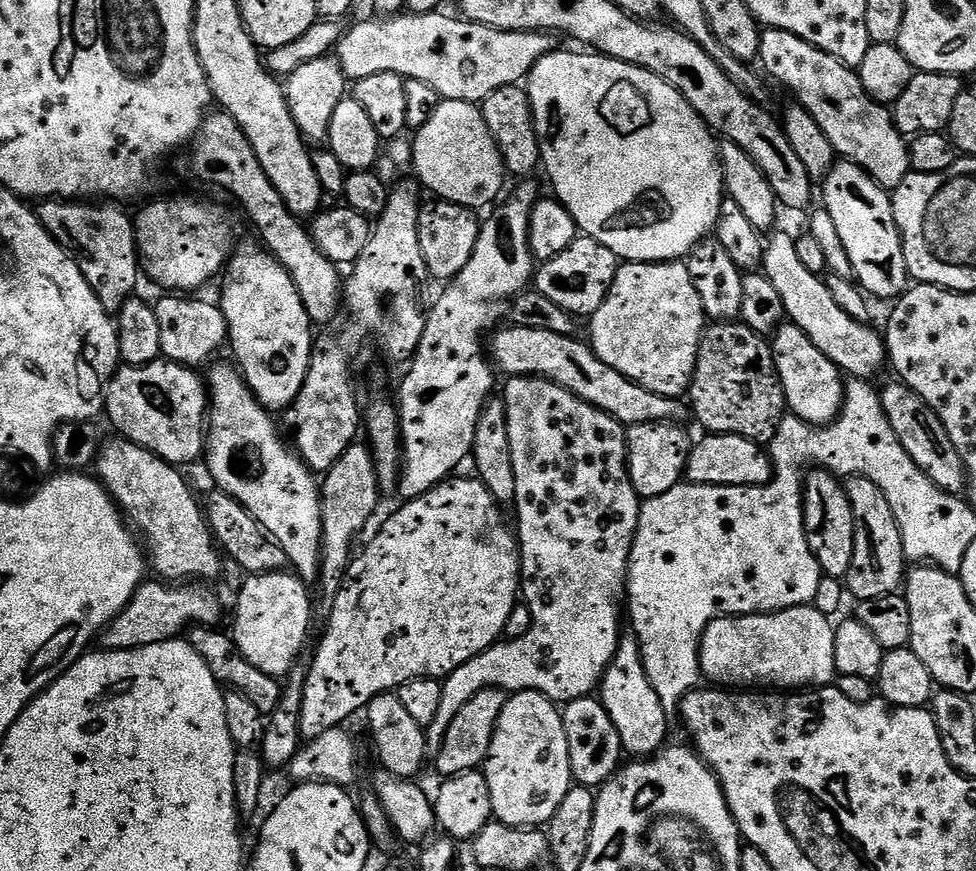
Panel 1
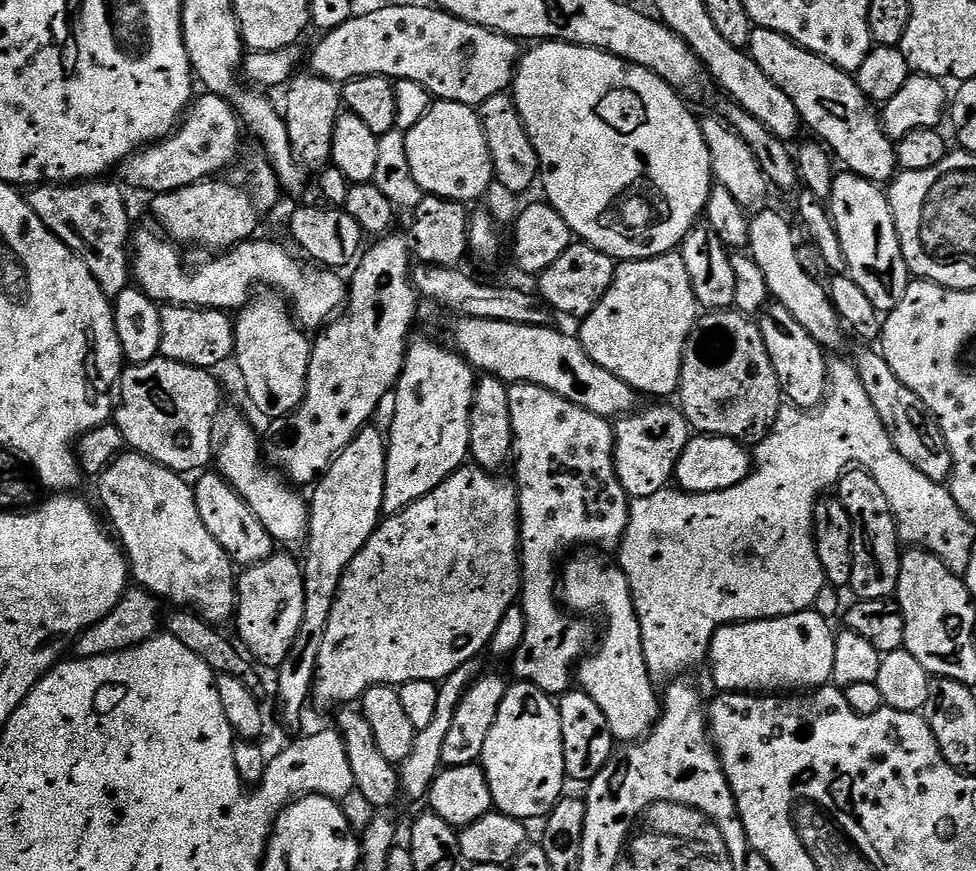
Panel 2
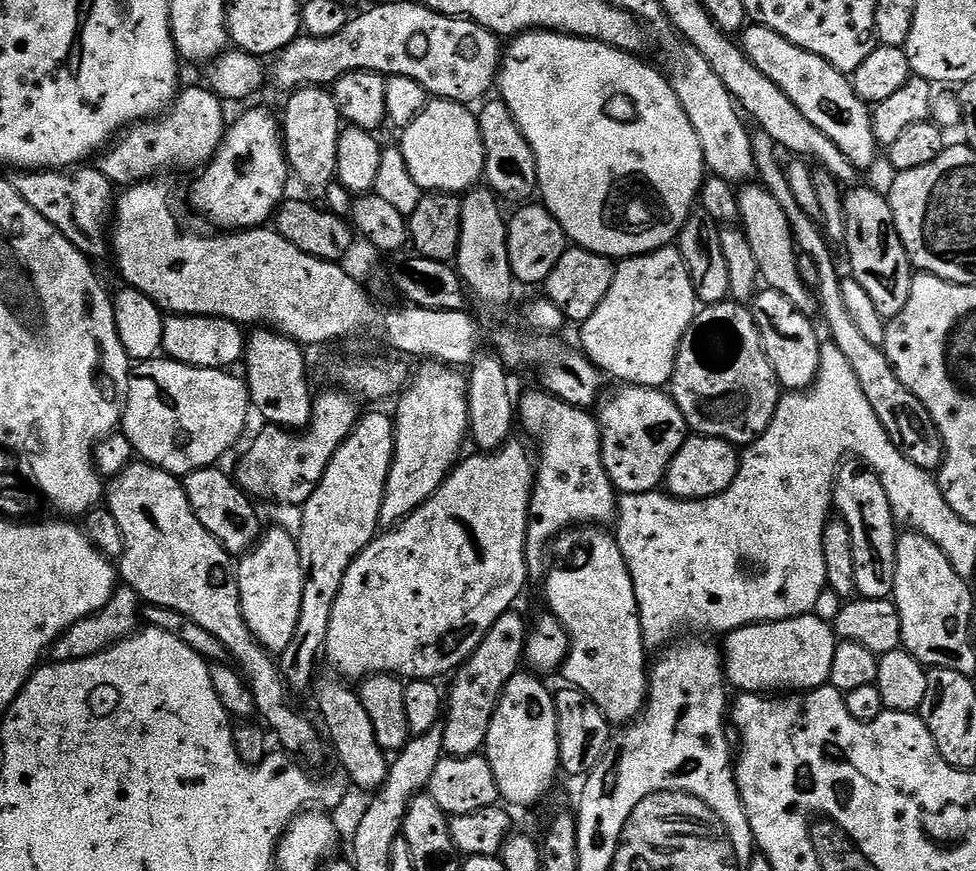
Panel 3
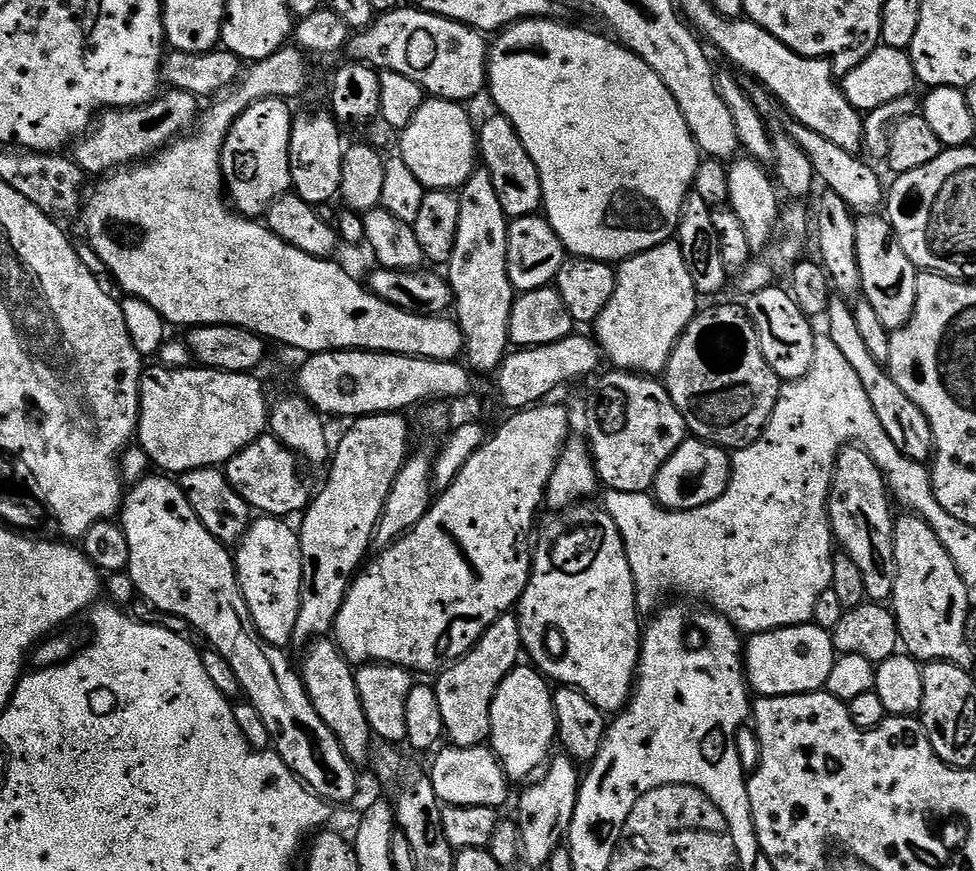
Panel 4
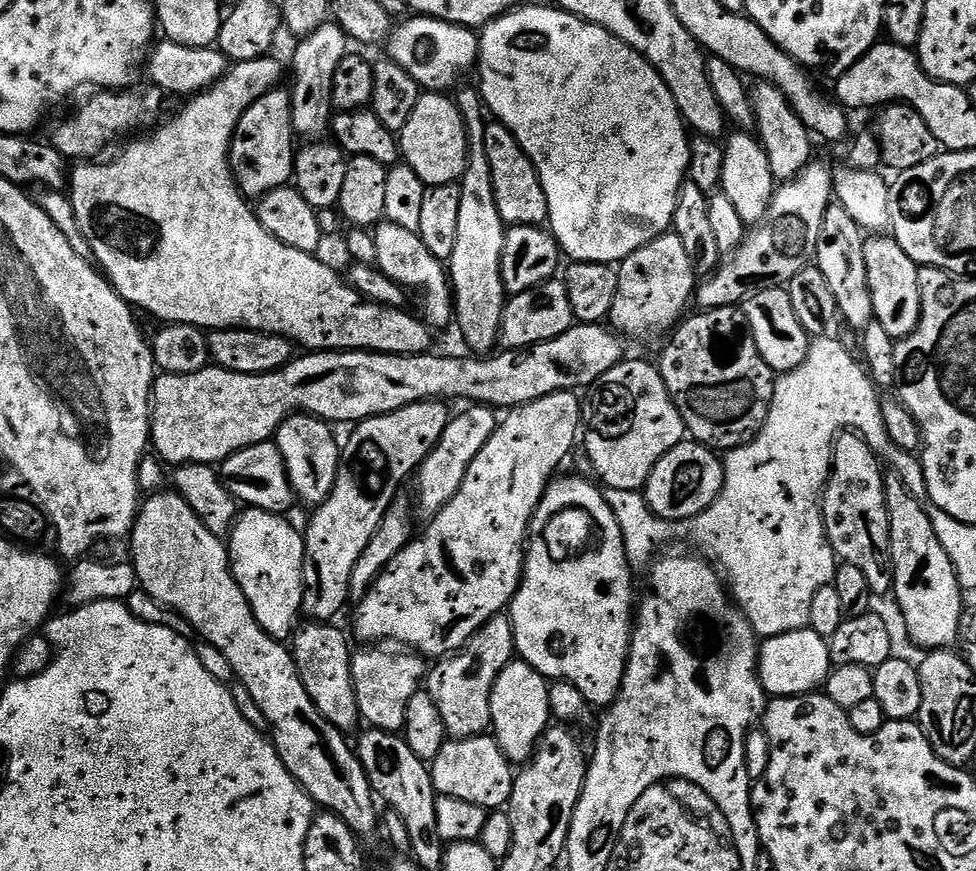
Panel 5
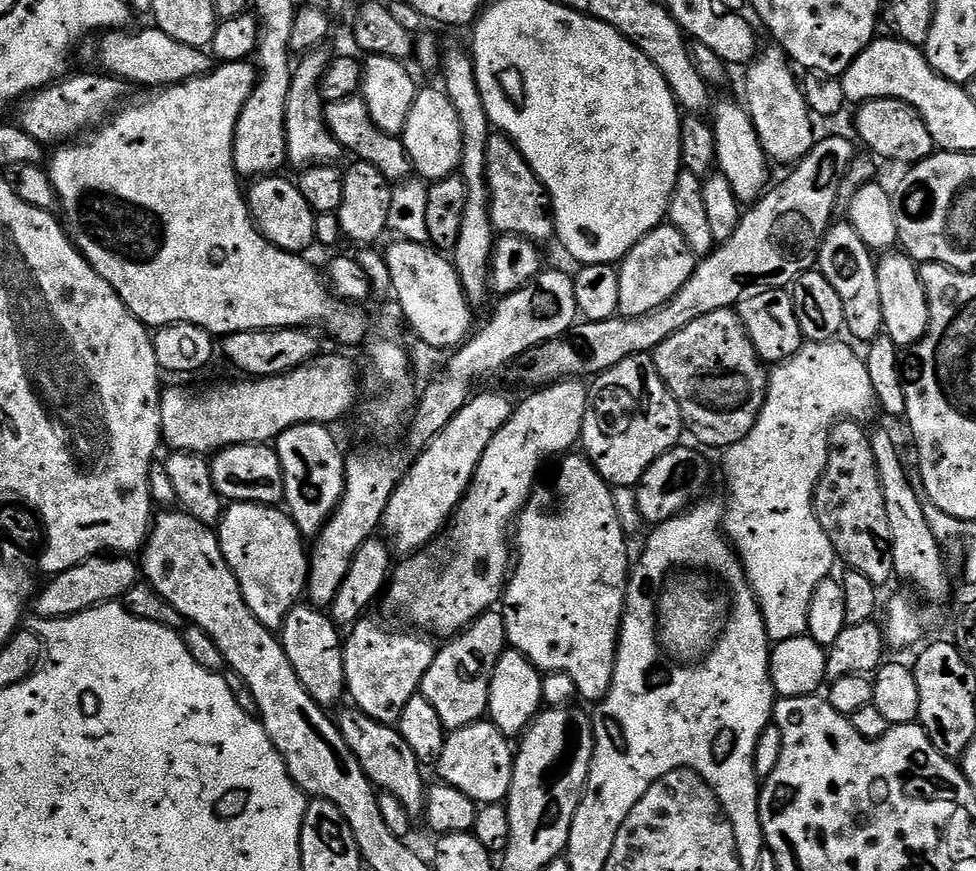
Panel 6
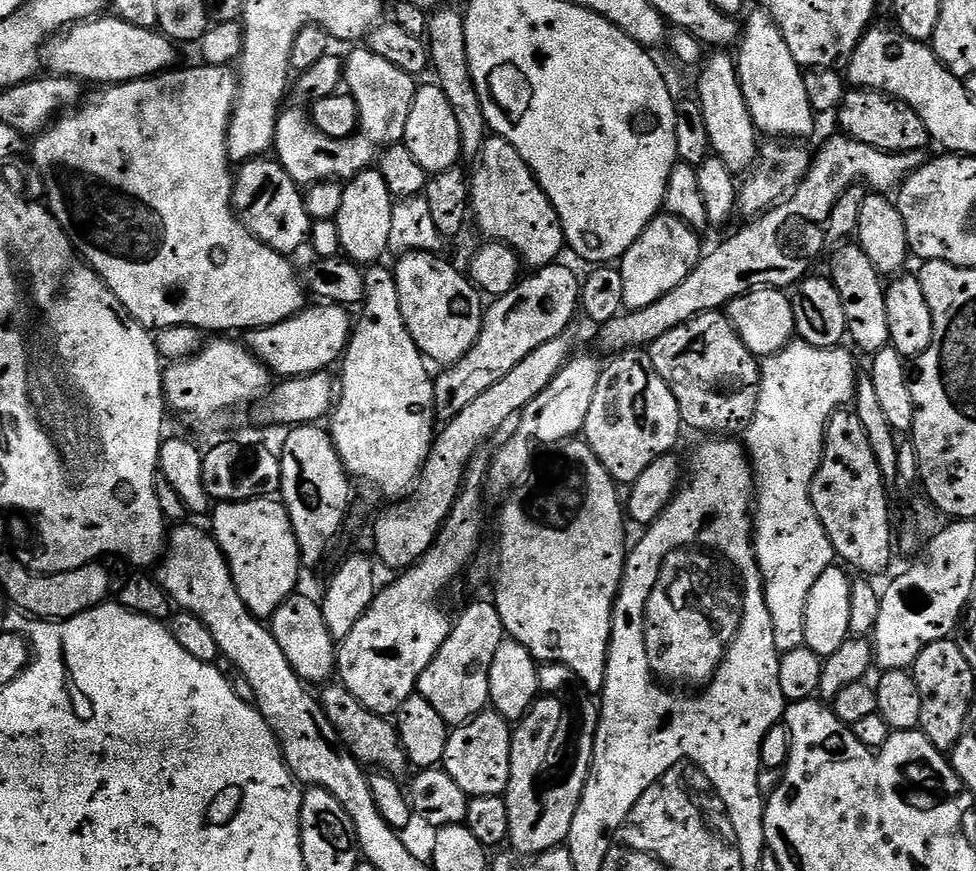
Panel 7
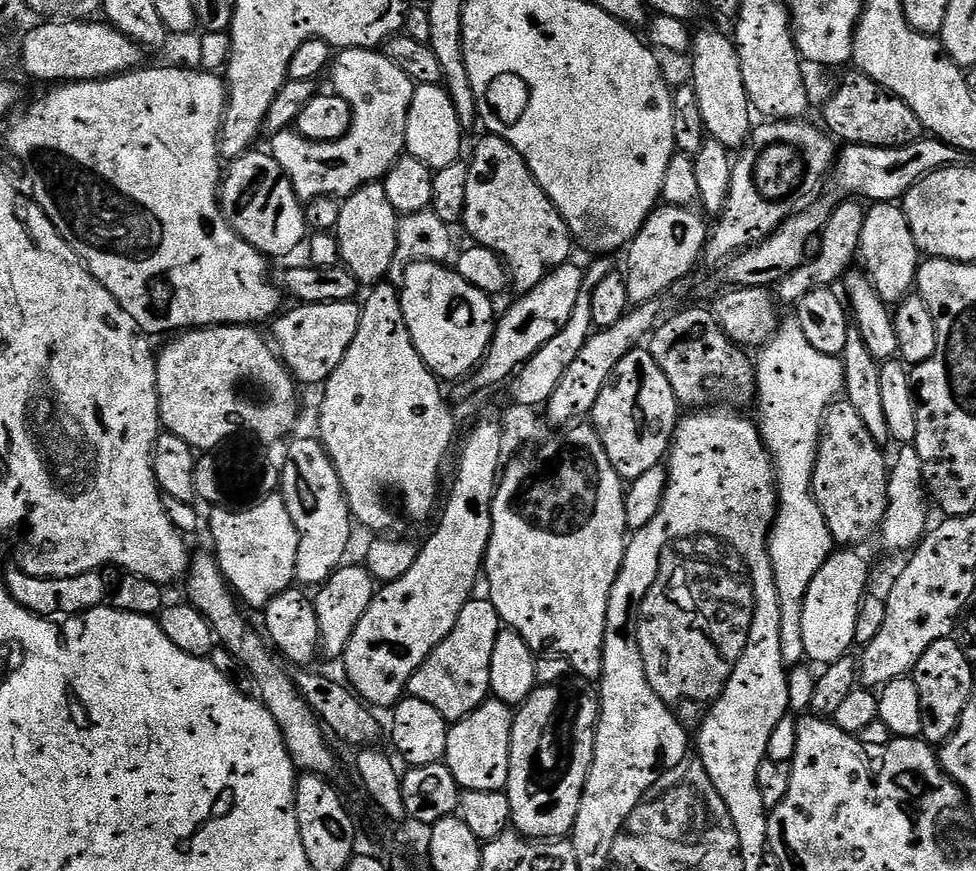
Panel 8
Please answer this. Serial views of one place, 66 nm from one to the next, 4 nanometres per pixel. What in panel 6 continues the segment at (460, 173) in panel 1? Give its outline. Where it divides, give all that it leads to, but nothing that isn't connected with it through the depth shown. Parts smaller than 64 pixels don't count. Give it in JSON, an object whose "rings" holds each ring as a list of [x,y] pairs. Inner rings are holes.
{"rings":[[[421,87],[417,91],[402,139],[419,179],[425,182],[441,180],[459,169],[462,158],[462,126],[458,126],[458,114],[454,111],[450,98],[439,87]]]}

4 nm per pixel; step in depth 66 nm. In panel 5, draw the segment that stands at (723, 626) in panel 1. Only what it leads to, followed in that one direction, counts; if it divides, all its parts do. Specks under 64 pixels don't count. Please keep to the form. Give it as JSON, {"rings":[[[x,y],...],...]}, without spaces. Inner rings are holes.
{"rings":[[[806,627],[797,632],[769,636],[759,645],[760,684],[772,698],[807,696],[823,689],[824,681],[834,665],[825,637]]]}

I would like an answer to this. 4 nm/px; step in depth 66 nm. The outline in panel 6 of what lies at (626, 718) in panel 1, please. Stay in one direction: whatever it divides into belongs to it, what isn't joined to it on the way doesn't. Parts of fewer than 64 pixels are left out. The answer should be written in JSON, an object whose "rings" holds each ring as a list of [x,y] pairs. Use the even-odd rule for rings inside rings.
{"rings":[[[564,454],[555,461],[556,469],[545,475],[532,489],[527,504],[520,509],[520,515],[515,521],[514,528],[514,567],[510,572],[510,579],[502,593],[502,615],[504,625],[508,631],[508,644],[515,651],[521,652],[535,668],[541,673],[561,672],[570,678],[574,678],[574,686],[581,697],[599,702],[610,690],[614,678],[614,666],[616,665],[616,643],[620,641],[620,619],[624,616],[624,599],[628,596],[628,577],[630,575],[630,559],[628,560],[628,544],[624,527],[620,525],[620,519],[614,506],[612,497],[613,489],[596,472],[594,465],[583,454]]]}

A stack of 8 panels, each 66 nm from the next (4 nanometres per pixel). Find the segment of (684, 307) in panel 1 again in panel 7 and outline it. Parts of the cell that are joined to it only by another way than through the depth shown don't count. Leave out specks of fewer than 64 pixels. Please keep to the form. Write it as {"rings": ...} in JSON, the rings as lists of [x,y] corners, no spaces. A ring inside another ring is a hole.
{"rings":[[[661,214],[655,216],[646,226],[646,230],[634,242],[634,246],[630,246],[630,250],[626,250],[626,254],[620,257],[618,267],[622,274],[622,298],[627,311],[637,312],[646,306],[650,306],[654,302],[658,302],[666,294],[670,294],[670,290],[674,290],[682,282],[686,282],[686,278],[698,266],[698,262],[702,259],[702,251],[700,252],[701,237],[690,226],[686,226],[677,216]]]}

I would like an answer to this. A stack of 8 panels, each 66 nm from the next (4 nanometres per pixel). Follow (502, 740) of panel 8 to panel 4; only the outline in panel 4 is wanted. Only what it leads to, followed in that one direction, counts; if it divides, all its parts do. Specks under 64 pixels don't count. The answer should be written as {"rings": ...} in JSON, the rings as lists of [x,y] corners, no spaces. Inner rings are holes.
{"rings":[[[444,746],[435,753],[435,756],[436,761],[432,764],[430,777],[434,793],[442,805],[486,806],[497,810],[503,809],[503,804],[508,800],[510,781],[504,772],[504,767],[500,765],[500,760],[492,753],[491,747],[454,748]]]}

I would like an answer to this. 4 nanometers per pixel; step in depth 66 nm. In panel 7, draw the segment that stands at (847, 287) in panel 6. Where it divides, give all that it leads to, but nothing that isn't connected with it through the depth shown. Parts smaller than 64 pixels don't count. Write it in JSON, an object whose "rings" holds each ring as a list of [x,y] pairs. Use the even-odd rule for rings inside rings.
{"rings":[[[844,242],[832,252],[828,260],[827,275],[832,281],[834,290],[838,290],[838,298],[842,298],[842,310],[846,314],[847,339],[853,340],[862,351],[875,354],[889,347],[890,318],[886,318],[886,284],[881,273],[866,258],[859,243]]]}

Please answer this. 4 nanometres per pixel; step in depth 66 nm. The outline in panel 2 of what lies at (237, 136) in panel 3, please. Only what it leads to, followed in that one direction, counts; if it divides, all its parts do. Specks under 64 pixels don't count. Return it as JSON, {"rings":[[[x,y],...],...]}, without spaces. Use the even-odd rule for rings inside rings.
{"rings":[[[260,158],[260,161],[256,164],[256,169],[252,172],[252,177],[248,180],[248,184],[254,192],[253,198],[246,189],[239,188],[238,185],[231,184],[230,181],[224,179],[228,178],[209,178],[200,180],[190,186],[182,186],[173,192],[155,193],[151,197],[152,216],[161,224],[159,227],[162,229],[163,235],[180,246],[193,244],[196,248],[209,248],[212,251],[209,253],[212,254],[223,254],[228,249],[236,247],[237,244],[253,239],[259,233],[256,231],[260,228],[260,208],[264,212],[270,211],[279,202],[280,195],[282,195],[276,172],[272,169],[272,165],[268,163],[267,159]]]}

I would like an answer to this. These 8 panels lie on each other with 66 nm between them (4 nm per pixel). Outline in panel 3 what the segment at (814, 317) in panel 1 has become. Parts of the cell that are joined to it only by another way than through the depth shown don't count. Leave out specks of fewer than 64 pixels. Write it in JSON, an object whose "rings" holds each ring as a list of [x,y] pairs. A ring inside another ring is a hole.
{"rings":[[[748,182],[739,189],[740,219],[739,223],[744,229],[746,238],[750,242],[750,250],[754,250],[754,258],[758,258],[760,275],[763,283],[773,292],[781,292],[799,312],[815,313],[818,301],[813,289],[805,284],[800,277],[800,271],[796,265],[798,249],[792,238],[790,222],[786,222],[786,214],[782,214],[782,206],[759,183]]]}

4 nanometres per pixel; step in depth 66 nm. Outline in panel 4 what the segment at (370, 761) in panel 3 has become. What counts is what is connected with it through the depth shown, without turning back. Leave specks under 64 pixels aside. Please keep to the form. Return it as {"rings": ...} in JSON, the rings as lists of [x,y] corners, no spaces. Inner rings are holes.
{"rings":[[[332,638],[316,640],[303,649],[302,656],[304,661],[298,664],[298,671],[314,710],[318,710],[318,718],[322,718],[326,726],[330,726],[334,738],[338,738],[338,746],[342,746],[351,764],[367,765],[374,737],[370,722],[366,722],[366,710],[362,710],[362,698],[358,698],[353,665],[340,653],[340,648]]]}

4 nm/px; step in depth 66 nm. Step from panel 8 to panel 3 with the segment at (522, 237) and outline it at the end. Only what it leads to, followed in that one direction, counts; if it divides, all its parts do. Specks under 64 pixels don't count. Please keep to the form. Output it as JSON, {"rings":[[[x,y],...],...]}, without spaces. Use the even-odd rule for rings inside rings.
{"rings":[[[499,98],[492,99],[481,103],[478,108],[480,133],[484,147],[483,179],[486,181],[487,187],[491,188],[501,201],[509,200],[512,206],[520,206],[531,201],[538,192],[538,170],[534,150],[530,150],[530,142],[526,142],[518,122],[514,122],[514,114],[510,114],[506,102]]]}

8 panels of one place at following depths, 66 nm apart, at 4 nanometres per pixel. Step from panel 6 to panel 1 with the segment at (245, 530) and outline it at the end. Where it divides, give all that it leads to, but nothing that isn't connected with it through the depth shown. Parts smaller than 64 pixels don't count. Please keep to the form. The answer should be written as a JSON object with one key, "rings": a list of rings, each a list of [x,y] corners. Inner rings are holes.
{"rings":[[[291,571],[267,572],[261,576],[248,576],[236,596],[236,617],[232,620],[230,637],[242,658],[268,676],[284,678],[297,667],[296,659],[308,640],[308,623],[314,616],[314,604],[308,597],[309,585]]]}

